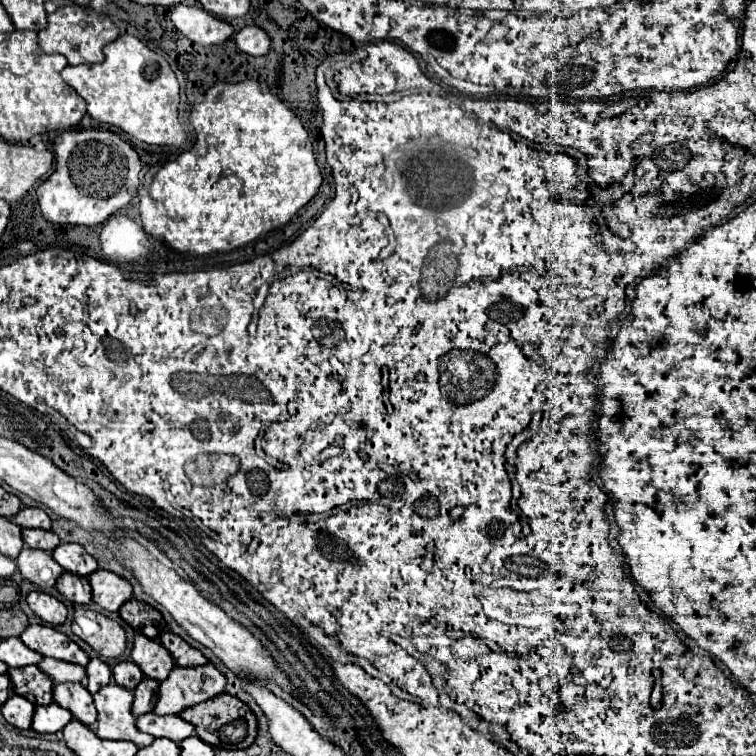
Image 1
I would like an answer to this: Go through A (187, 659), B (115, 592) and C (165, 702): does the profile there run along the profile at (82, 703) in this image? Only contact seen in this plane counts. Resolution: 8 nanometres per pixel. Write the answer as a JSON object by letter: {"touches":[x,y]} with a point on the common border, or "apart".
{"A":"apart","B":"apart","C":"apart"}

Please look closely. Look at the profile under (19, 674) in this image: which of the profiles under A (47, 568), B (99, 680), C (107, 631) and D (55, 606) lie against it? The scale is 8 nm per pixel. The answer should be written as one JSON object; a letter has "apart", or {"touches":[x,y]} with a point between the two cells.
{"A":"apart","B":"apart","C":"apart","D":"apart"}

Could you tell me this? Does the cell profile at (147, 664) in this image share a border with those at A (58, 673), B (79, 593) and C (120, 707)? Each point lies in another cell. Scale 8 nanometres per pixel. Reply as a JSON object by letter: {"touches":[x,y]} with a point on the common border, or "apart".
{"A":"apart","B":"apart","C":"apart"}

